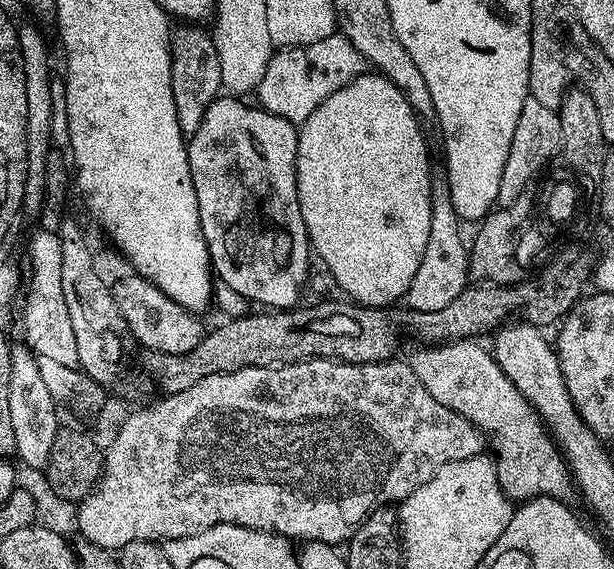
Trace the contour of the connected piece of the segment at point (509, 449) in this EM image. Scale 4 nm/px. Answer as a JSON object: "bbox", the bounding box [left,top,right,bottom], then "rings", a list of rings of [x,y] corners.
{"bbox":[407,339,575,501],"rings":[[[457,339],[453,343],[417,345],[407,356],[409,367],[423,381],[427,393],[473,423],[485,436],[488,446],[497,450],[495,462],[499,485],[510,501],[524,501],[535,497],[570,498],[575,484],[568,466],[540,415],[529,400],[515,389],[515,385],[499,369],[488,346],[480,347],[473,339]]]}

